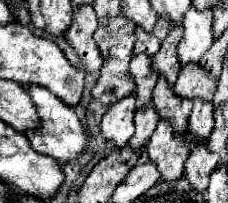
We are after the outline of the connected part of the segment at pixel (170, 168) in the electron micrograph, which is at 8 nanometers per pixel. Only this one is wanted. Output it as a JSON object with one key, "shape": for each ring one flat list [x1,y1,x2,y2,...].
{"shape":[[160,119,154,135,146,145,146,155,160,171,160,181,176,181,182,177,184,161,188,159,192,147,194,143,188,139,188,135,174,137,170,123]]}

